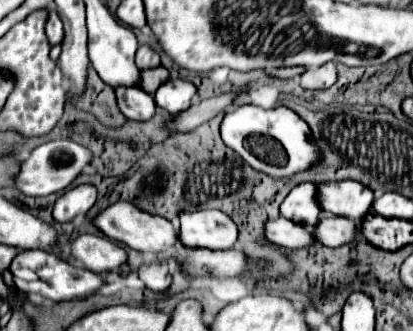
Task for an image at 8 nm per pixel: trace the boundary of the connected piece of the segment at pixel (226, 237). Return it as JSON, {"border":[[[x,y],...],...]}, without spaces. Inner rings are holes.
{"border":[[[221,210],[181,212],[179,240],[189,248],[229,250],[237,242],[237,224]]]}

